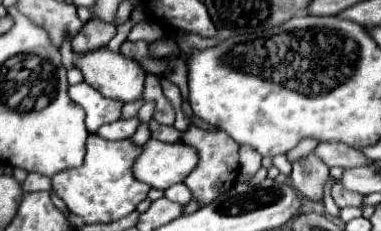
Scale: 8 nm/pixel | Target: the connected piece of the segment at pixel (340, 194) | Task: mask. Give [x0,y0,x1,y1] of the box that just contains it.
[331,180,363,208]

